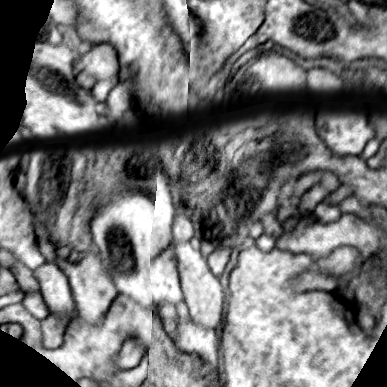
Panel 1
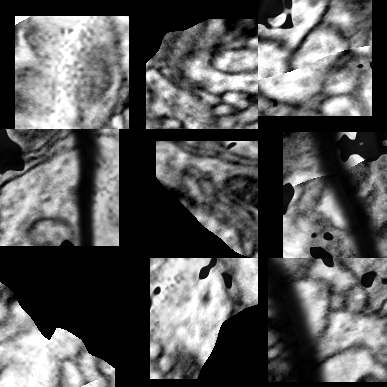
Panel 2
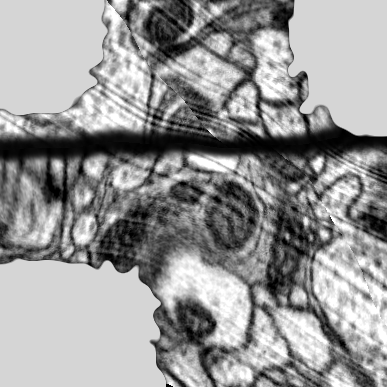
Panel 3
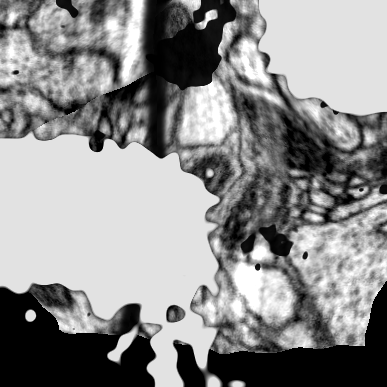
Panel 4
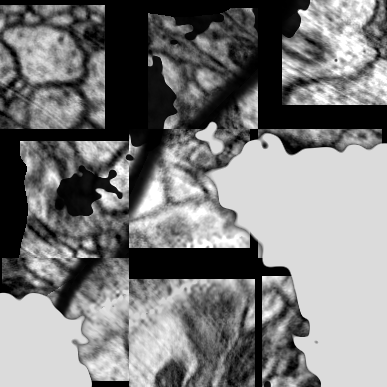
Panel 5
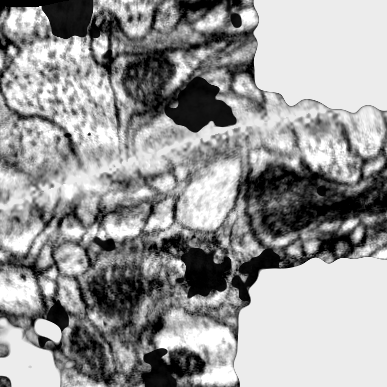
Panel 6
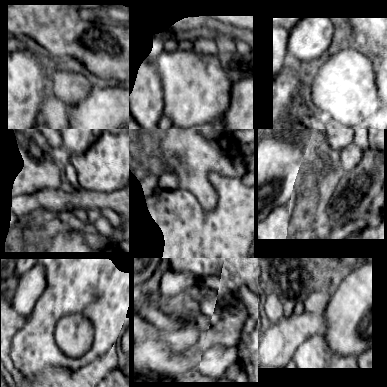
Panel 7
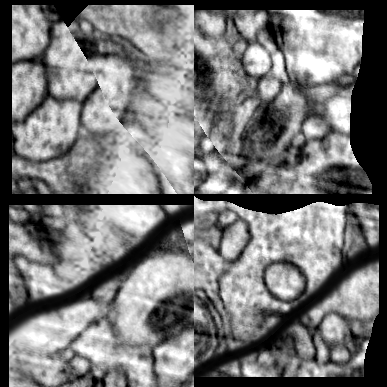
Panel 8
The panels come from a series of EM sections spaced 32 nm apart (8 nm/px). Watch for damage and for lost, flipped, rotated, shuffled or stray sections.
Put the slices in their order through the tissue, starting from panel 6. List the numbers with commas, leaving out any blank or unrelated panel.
6, 3, 4, 5, 2, 1, 8, 7

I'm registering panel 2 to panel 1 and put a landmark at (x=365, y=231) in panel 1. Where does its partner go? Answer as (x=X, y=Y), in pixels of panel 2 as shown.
(x=201, y=76)

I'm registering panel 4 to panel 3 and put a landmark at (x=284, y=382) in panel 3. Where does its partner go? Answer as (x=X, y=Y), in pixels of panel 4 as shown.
(x=240, y=341)

